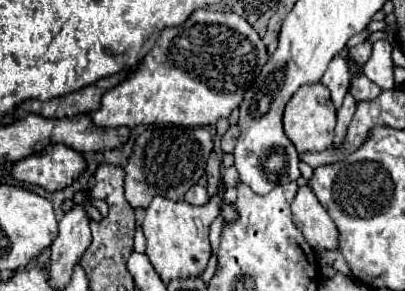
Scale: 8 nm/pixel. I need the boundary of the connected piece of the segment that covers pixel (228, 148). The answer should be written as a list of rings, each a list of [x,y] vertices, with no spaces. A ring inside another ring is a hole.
[[[229,126],[229,130],[221,138],[221,150],[223,152],[233,152],[237,138],[239,138],[239,126]]]

